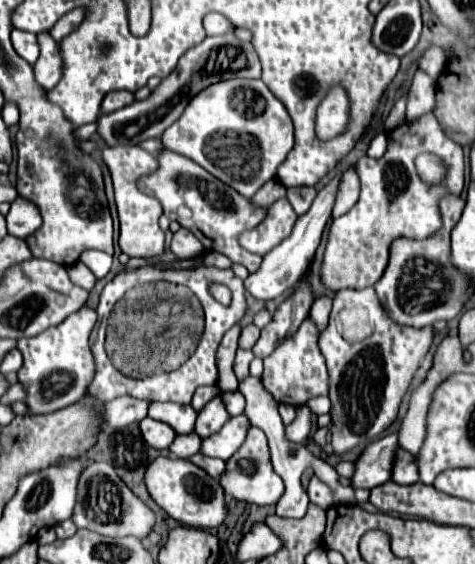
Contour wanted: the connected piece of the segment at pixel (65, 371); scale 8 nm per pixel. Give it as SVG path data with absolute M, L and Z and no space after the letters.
M83 305L61 325L43 331L31 339L19 339L17 349L23 355L23 367L17 377L25 387L25 405L29 415L45 415L69 407L87 395L87 387L95 377L95 359L89 347L89 335L97 323L97 311Z

